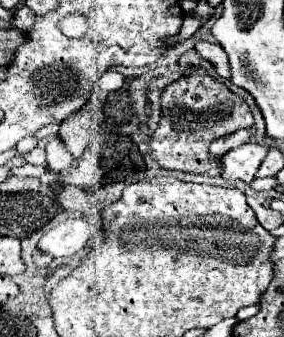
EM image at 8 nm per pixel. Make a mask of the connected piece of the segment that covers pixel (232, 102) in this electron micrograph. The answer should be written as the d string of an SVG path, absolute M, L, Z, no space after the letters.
M187 66L185 74L161 92L161 120L147 142L149 156L161 168L217 178L221 176L223 162L215 158L211 160L209 144L229 132L251 126L253 122L249 122L249 116L251 110L243 96L233 94L223 82L211 78L201 66Z

